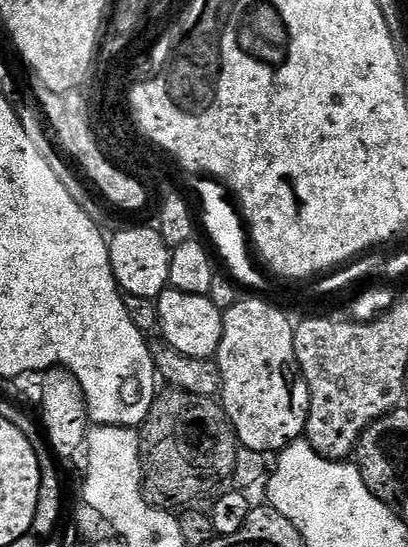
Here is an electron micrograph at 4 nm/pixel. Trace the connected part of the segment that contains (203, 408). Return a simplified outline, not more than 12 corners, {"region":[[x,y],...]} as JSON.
{"region":[[166,388],[140,427],[142,492],[182,508],[233,479],[217,397]]}

